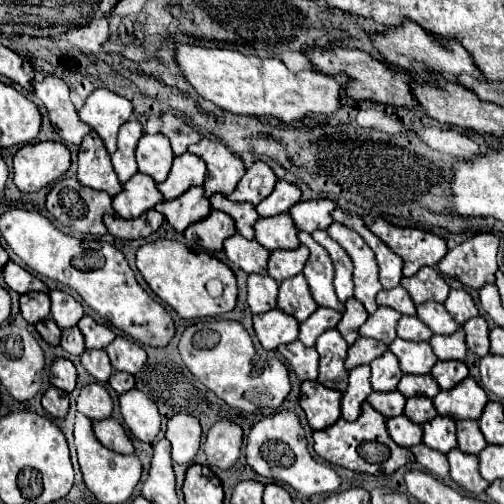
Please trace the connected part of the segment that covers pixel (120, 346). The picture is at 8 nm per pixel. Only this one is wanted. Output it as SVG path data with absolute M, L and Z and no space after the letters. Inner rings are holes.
M117 336L105 350L117 372L137 374L143 368L143 364L147 362L145 350L137 342L129 340L125 336Z

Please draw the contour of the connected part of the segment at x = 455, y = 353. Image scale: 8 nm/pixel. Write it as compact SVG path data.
M459 328L457 332L449 336L433 336L429 340L433 346L433 352L439 360L465 360L467 356L467 344L465 344L465 332Z

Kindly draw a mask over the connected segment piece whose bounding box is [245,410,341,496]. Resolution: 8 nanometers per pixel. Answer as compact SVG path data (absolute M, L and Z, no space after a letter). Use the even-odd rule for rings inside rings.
M281 410L275 416L267 416L261 422L253 424L253 428L249 432L245 456L247 456L247 464L259 476L267 476L267 478L285 482L293 490L307 494L307 496L335 492L341 484L341 478L335 470L313 460L313 456L307 450L307 440L305 440L301 422L299 422L297 414L293 414L289 410Z

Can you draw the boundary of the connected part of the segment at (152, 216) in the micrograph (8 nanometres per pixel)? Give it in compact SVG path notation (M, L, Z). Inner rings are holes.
M149 210L143 216L133 218L133 220L125 220L111 214L107 214L103 220L105 220L107 230L113 236L123 238L123 240L137 240L137 238L147 238L149 234L157 232L157 228L163 222L163 216L157 210Z

